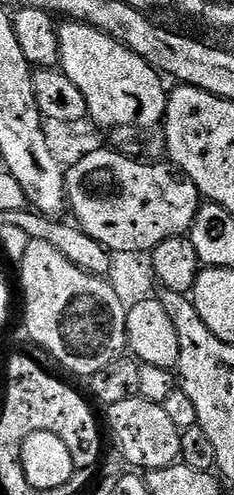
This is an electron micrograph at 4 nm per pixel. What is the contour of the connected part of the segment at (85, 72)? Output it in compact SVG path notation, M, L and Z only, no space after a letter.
M66 20L64 24L57 29L59 68L75 87L79 87L79 91L83 91L88 120L112 131L142 131L156 125L158 128L165 120L167 98L162 74L139 59L135 51L123 47L123 43L115 43L111 35L103 35L103 31L82 21Z

